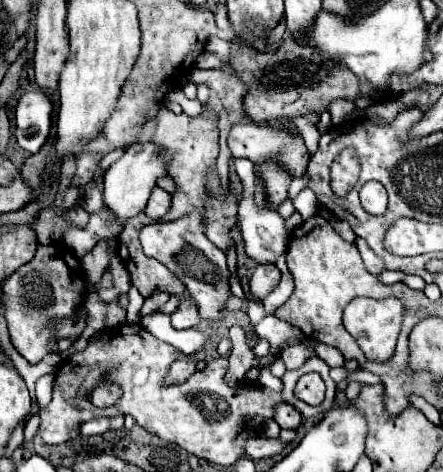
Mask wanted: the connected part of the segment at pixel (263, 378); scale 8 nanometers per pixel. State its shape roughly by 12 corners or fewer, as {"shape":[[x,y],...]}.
{"shape":[[269,366],[260,368],[260,384],[270,390],[282,390],[281,379]]}

